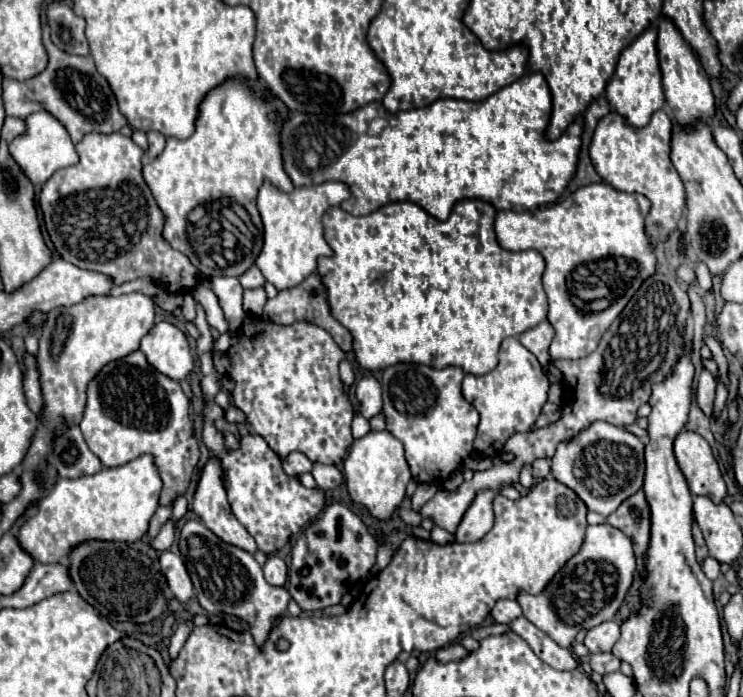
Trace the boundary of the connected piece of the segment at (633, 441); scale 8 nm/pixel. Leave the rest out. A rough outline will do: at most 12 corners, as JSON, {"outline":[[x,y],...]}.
{"outline":[[596,421],[558,445],[556,481],[608,517],[642,489],[644,443]]}

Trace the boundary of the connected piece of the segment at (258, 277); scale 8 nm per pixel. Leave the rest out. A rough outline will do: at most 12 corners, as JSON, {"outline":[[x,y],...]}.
{"outline":[[256,265],[240,277],[244,289],[258,289],[266,283]]}

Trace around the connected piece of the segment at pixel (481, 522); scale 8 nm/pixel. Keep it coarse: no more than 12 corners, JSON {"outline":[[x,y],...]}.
{"outline":[[480,491],[464,513],[456,543],[480,541],[494,523],[494,491]]}

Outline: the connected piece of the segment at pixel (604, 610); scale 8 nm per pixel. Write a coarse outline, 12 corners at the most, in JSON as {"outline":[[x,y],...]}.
{"outline":[[588,525],[540,595],[516,601],[560,647],[618,613],[634,583],[632,541]]}

